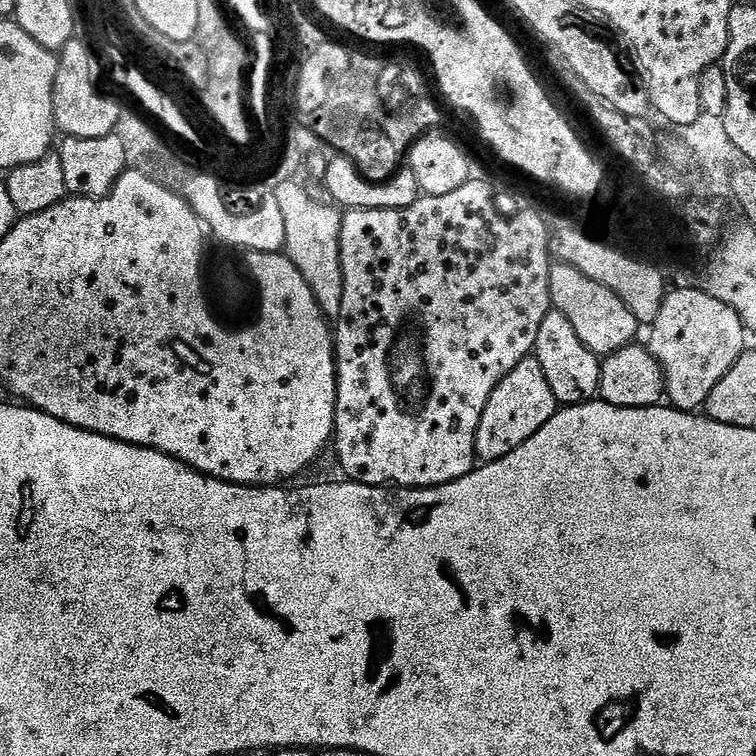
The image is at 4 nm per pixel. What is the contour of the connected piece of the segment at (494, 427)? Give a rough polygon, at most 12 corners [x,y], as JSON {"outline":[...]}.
{"outline":[[535,355],[490,394],[476,455],[506,458],[558,410]]}

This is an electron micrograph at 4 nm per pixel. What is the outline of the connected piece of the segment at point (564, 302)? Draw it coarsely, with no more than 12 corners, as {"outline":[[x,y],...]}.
{"outline":[[553,263],[555,311],[598,357],[637,339],[634,314],[602,282]]}

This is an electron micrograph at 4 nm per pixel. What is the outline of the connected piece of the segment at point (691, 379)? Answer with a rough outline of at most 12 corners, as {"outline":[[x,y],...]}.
{"outline":[[702,289],[665,295],[646,347],[671,407],[703,409],[746,350]]}

